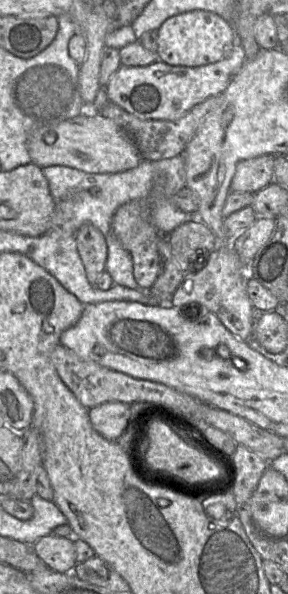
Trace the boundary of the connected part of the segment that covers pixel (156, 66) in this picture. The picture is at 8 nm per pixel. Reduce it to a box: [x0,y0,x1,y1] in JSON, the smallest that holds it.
[105,35,245,120]

